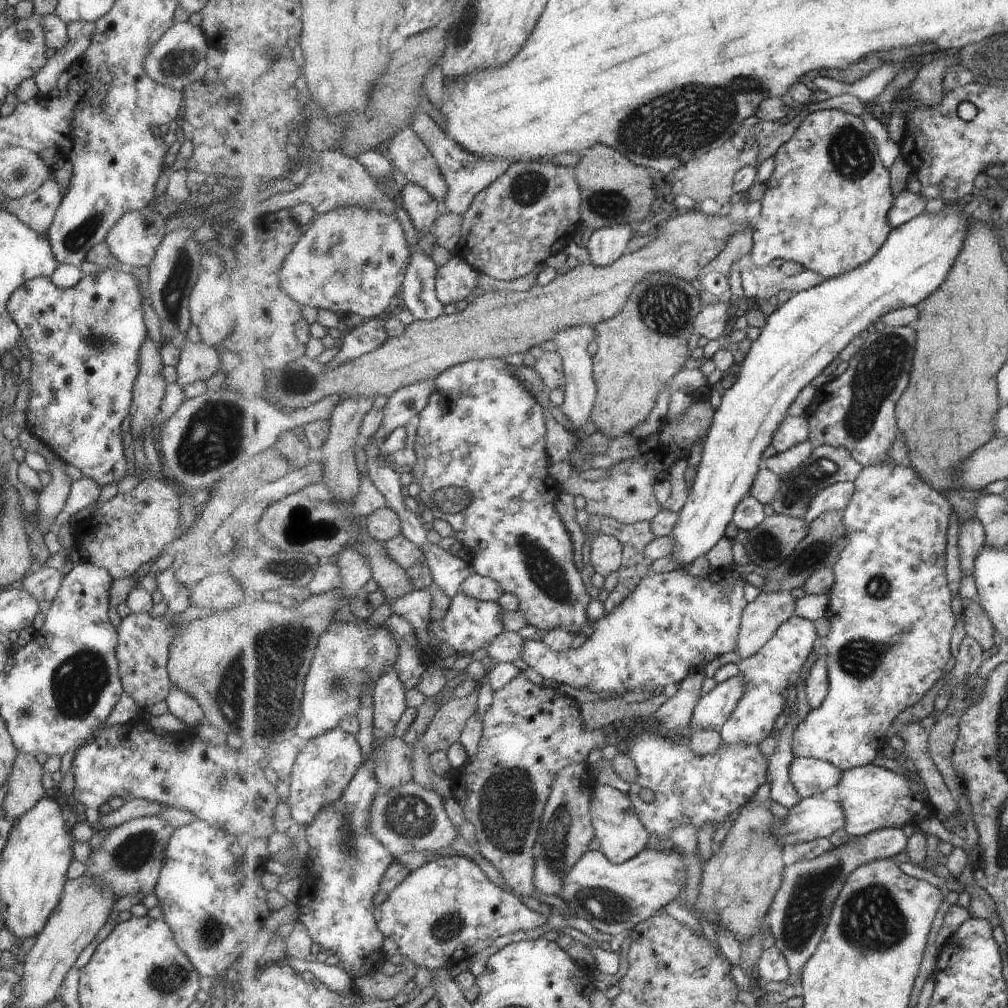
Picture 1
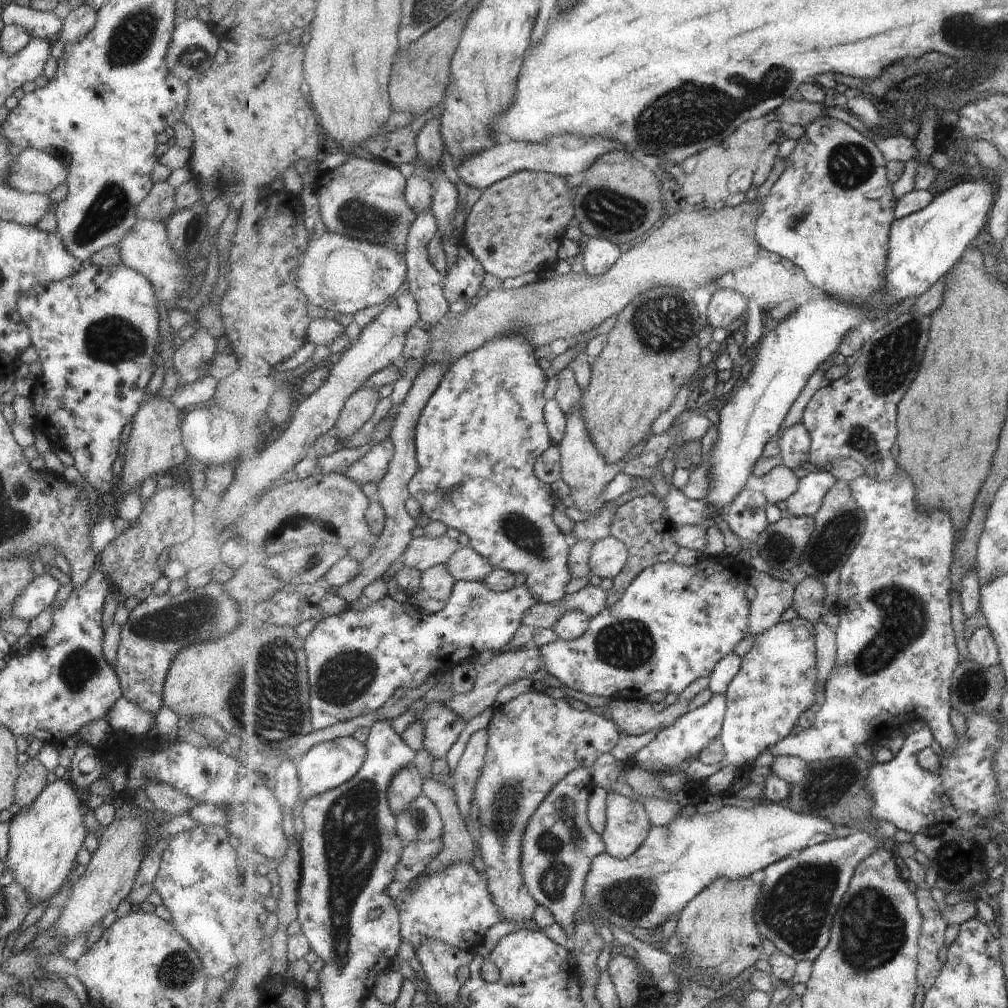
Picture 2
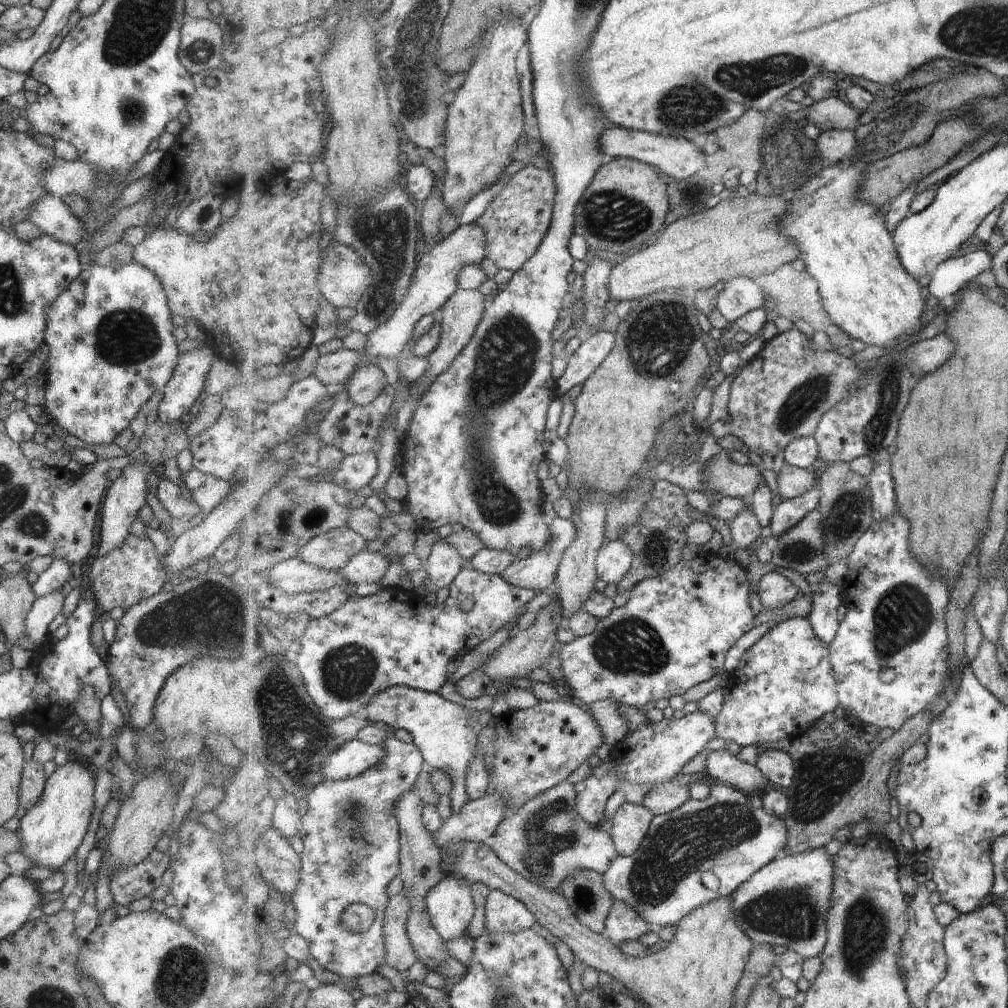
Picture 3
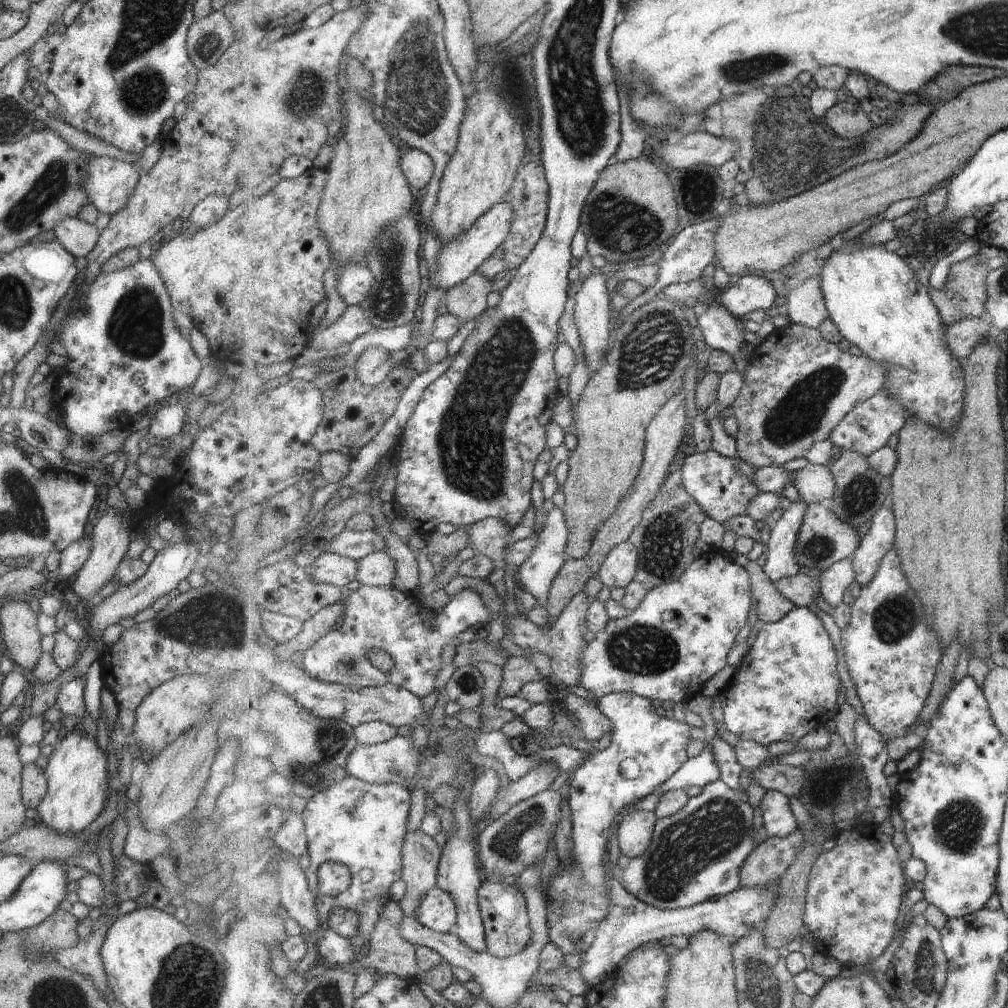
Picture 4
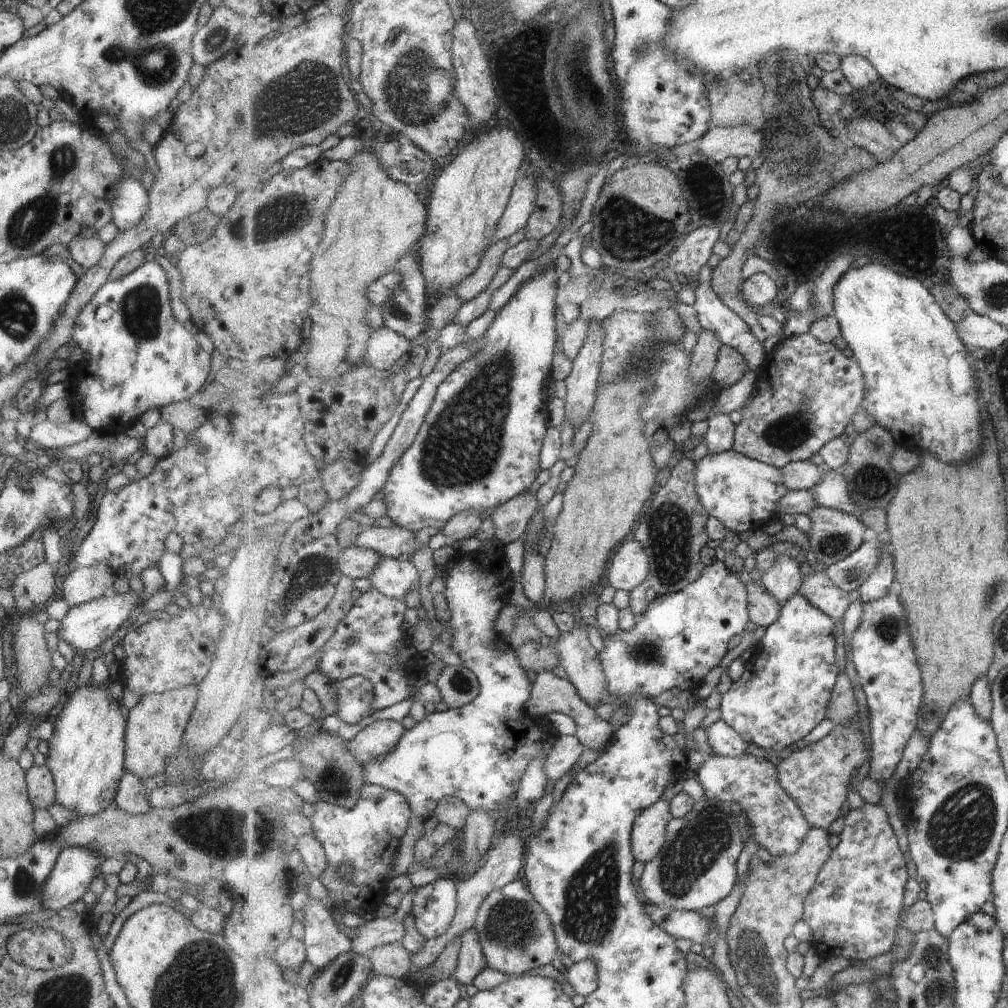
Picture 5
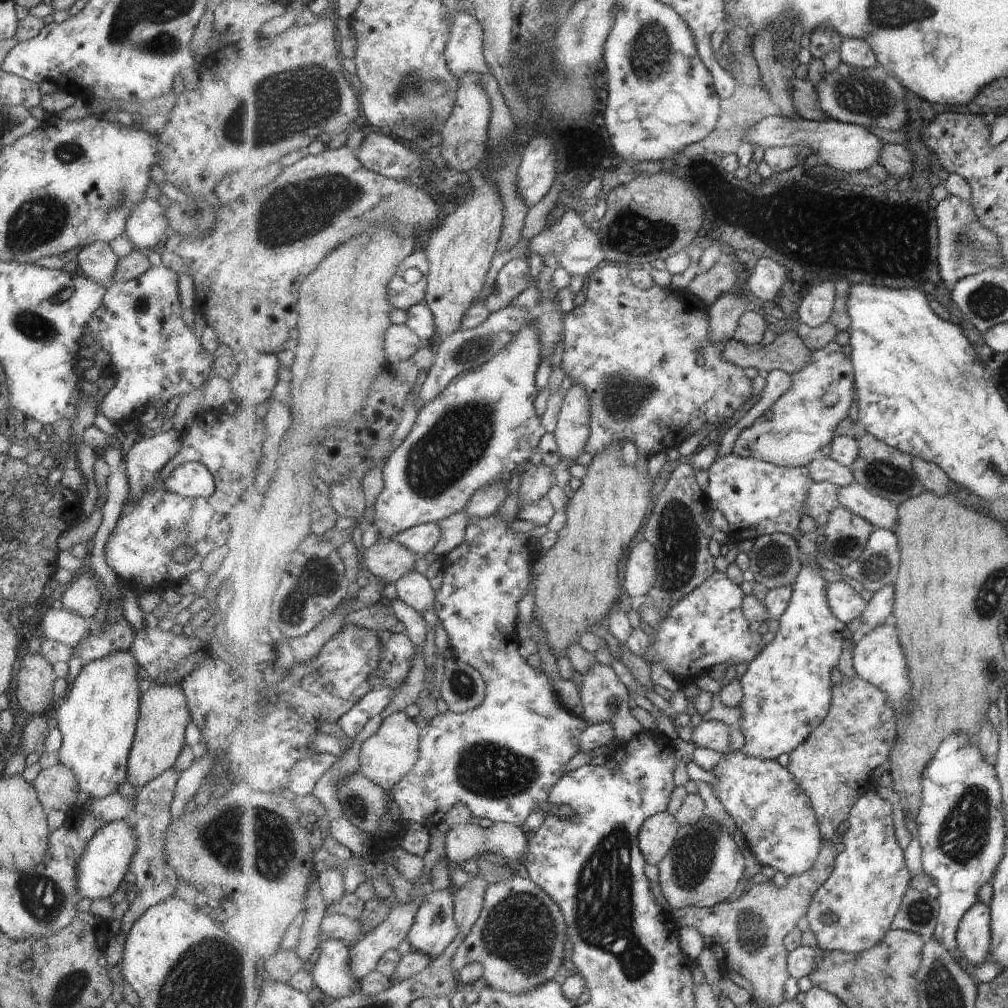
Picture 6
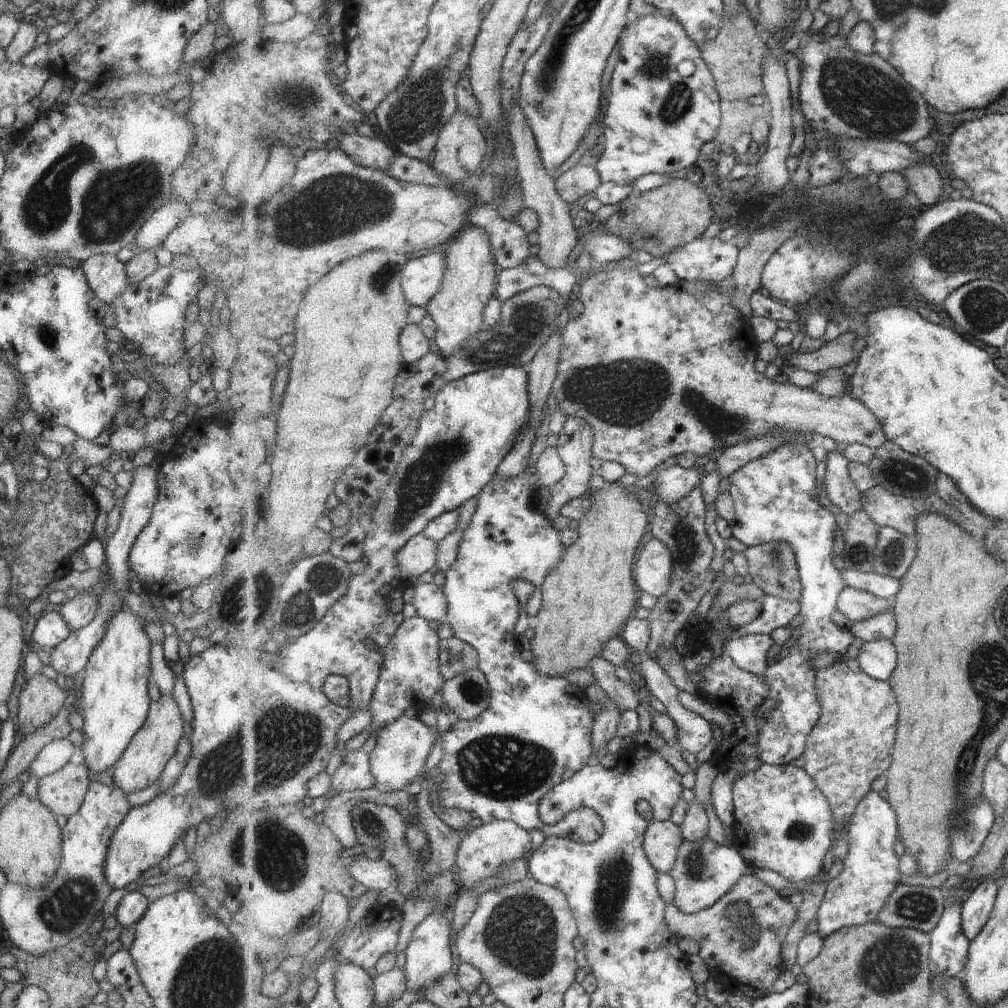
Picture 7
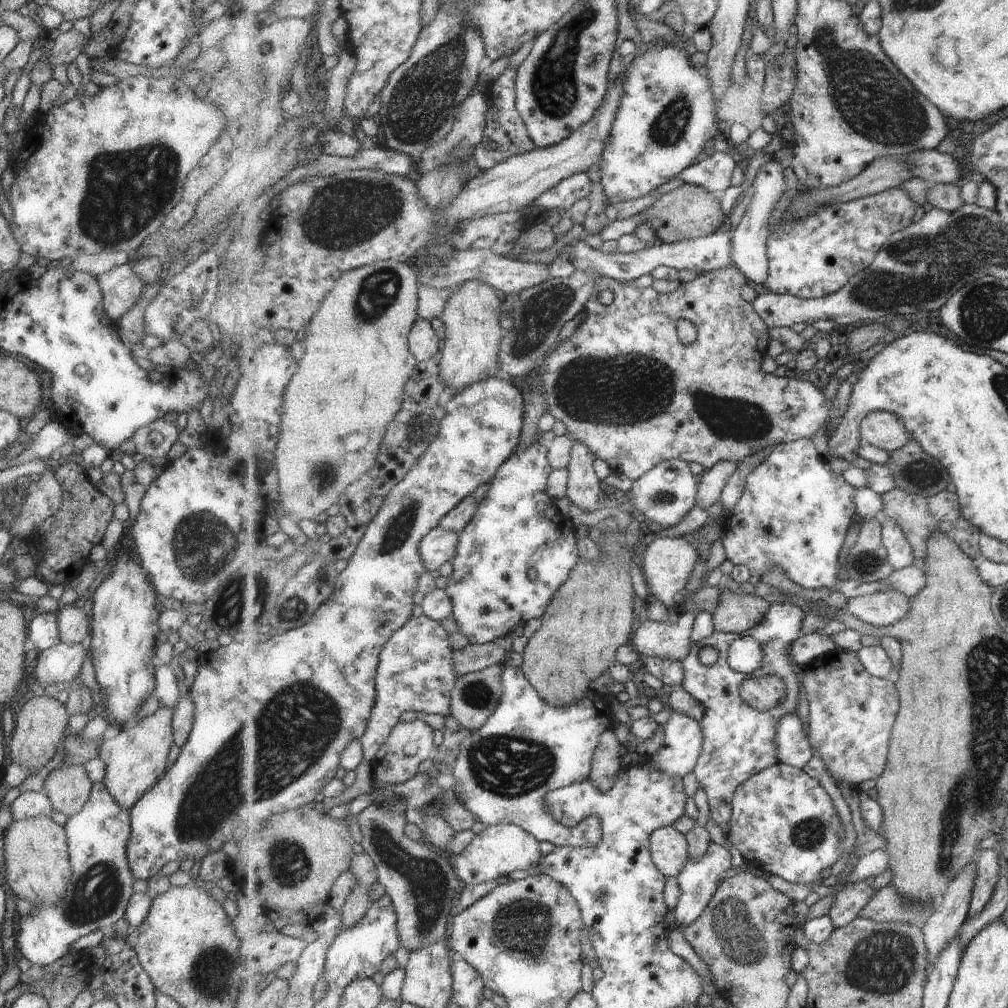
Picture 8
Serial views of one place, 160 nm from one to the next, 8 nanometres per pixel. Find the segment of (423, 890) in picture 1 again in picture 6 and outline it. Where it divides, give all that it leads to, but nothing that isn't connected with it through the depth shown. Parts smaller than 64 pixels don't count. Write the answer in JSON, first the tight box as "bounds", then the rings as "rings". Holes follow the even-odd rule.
{"bounds":[407,887,459,960],"rings":[[[452,887],[431,890],[426,894],[407,938],[413,952],[435,960],[455,940],[459,928],[455,918],[454,895]]]}

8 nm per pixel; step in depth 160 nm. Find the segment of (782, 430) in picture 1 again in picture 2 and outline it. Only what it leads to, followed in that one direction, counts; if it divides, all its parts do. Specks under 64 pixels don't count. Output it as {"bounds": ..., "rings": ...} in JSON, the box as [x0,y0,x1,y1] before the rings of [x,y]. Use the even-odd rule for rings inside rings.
{"bounds":[776,422,812,468],"rings":[[[802,422],[779,432],[776,441],[783,465],[797,468],[803,462],[809,461],[812,436]]]}

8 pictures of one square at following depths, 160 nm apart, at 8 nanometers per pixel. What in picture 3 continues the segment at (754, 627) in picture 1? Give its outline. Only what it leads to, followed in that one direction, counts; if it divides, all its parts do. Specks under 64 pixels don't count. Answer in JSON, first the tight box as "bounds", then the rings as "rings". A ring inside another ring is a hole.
{"bounds":[758,570,801,611],"rings":[[[774,570],[761,578],[758,594],[762,609],[772,611],[795,600],[801,590],[789,578]]]}

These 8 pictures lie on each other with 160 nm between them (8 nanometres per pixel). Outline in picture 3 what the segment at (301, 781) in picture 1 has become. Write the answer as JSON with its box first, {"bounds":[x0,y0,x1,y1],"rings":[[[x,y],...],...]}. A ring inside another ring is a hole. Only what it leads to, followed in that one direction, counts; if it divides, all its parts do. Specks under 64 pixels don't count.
{"bounds":[322,739,387,782],"rings":[[[353,739],[323,761],[322,773],[326,780],[344,782],[374,769],[387,756],[383,745],[370,745]]]}

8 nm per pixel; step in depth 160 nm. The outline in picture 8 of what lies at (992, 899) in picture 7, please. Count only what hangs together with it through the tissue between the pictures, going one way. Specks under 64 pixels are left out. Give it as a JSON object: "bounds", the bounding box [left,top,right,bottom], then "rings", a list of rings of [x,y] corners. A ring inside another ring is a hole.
{"bounds":[969,849,1002,918],"rings":[[[986,849],[977,855],[977,884],[973,890],[972,902],[969,908],[969,917],[975,918],[983,914],[983,910],[990,905],[999,883],[999,874],[1002,871],[1001,858],[994,849]]]}

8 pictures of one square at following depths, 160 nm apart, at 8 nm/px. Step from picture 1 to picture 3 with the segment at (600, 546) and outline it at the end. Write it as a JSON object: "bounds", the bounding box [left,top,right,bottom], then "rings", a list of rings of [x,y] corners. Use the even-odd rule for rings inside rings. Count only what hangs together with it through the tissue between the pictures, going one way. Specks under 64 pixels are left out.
{"bounds":[596,541,634,585],"rings":[[[611,541],[600,548],[596,569],[602,580],[617,585],[630,572],[633,561],[634,550],[626,542]]]}

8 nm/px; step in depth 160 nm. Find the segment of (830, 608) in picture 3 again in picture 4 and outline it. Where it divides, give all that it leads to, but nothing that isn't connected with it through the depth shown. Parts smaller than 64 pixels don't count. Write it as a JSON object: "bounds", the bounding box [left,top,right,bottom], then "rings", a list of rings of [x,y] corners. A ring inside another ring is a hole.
{"bounds":[819,556,856,608],"rings":[[[853,556],[836,562],[828,569],[819,572],[820,594],[832,608],[843,600],[843,594],[847,586],[851,586],[856,580]]]}

